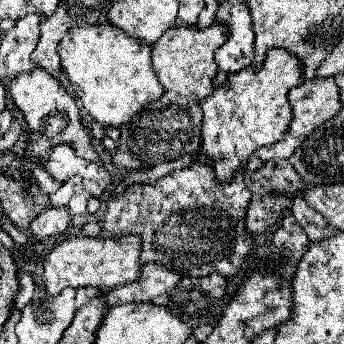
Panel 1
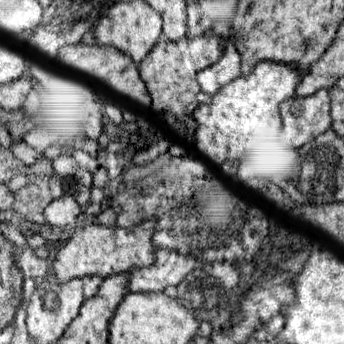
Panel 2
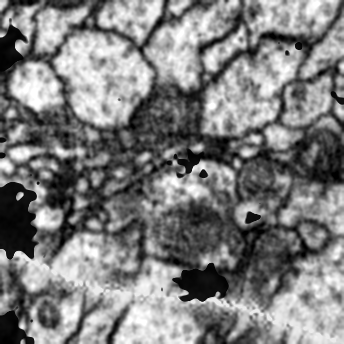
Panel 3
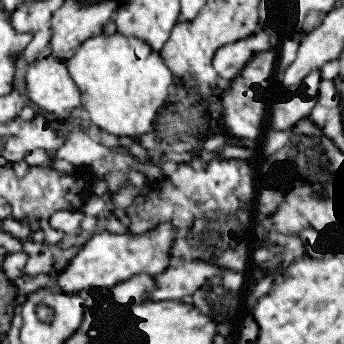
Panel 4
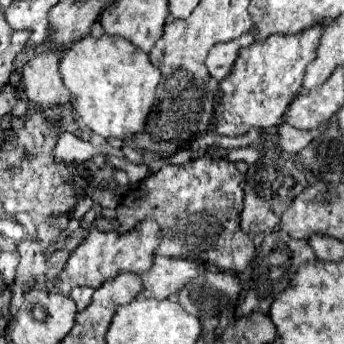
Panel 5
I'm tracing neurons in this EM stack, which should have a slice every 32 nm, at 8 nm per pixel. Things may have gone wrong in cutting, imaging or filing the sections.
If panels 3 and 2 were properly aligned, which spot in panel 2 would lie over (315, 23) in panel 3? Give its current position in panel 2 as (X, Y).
(313, 40)

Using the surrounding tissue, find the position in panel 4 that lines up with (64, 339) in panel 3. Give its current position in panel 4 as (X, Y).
(62, 336)

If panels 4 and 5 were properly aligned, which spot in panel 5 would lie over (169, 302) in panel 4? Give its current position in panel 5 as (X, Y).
(153, 301)

